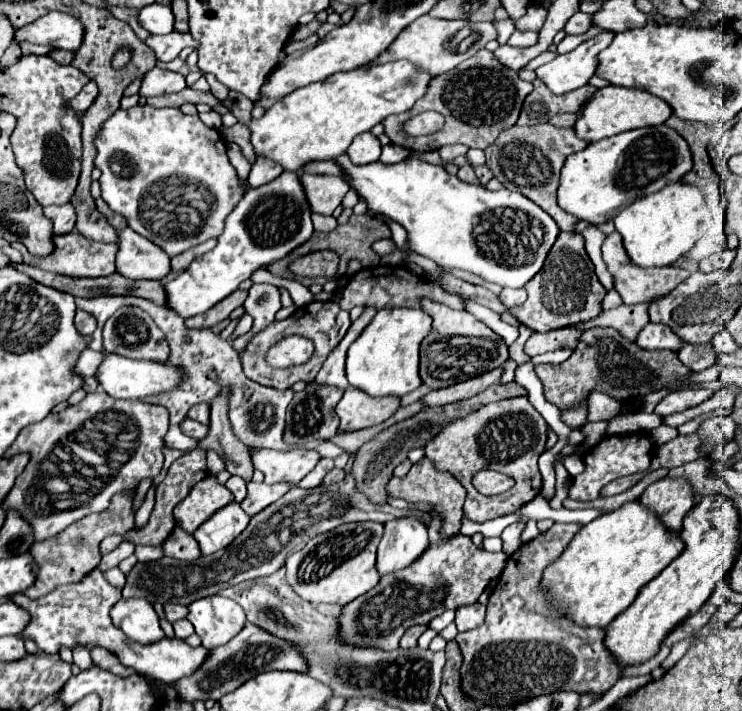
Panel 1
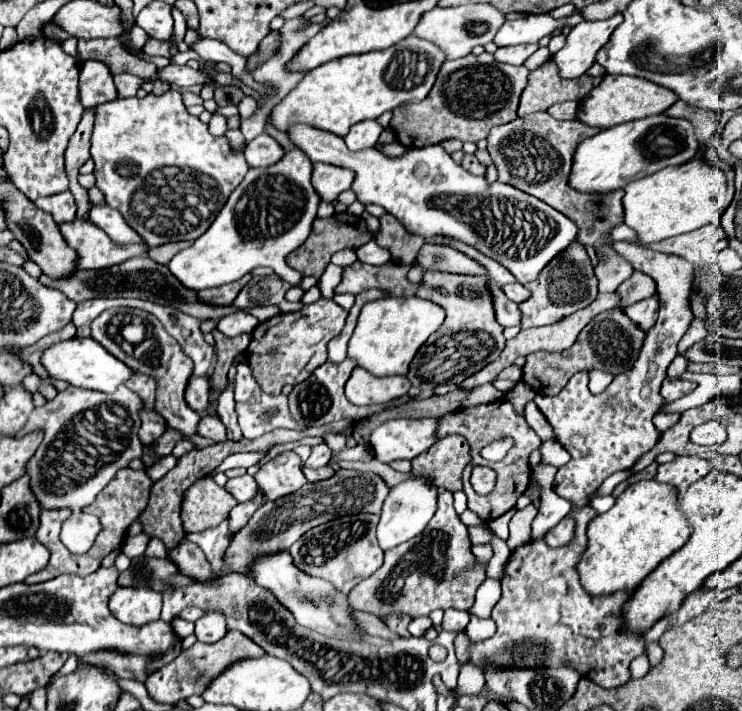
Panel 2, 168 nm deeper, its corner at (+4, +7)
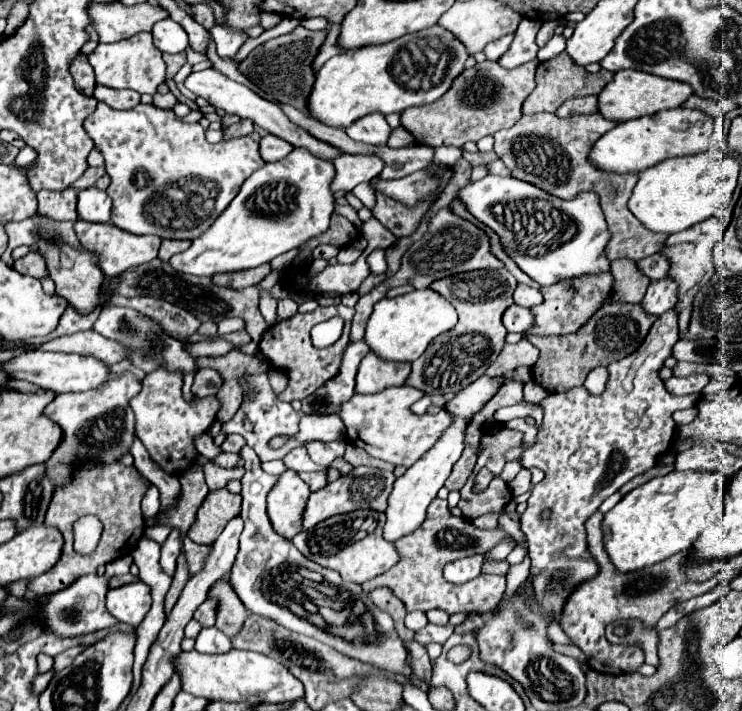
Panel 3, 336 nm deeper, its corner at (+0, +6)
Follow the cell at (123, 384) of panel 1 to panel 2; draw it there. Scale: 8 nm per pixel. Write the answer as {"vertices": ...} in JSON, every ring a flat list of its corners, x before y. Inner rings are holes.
{"vertices":[[72,338,58,342,42,354,42,364,46,366,48,374,56,380,66,380,70,382,70,386,100,390,100,392,114,392,120,384,126,384,136,374,122,360,106,352,106,348,100,346,94,338]]}

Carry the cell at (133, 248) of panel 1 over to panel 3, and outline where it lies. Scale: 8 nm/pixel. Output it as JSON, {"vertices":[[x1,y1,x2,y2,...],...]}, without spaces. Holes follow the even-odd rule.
{"vertices":[[98,187,78,191,78,217,90,223,110,223,112,199]]}

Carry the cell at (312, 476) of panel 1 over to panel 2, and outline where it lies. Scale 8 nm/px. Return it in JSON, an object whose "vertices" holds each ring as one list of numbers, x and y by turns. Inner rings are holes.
{"vertices":[[318,444,318,446,312,448,312,454,310,454,310,458,304,462,304,466,306,466,306,468,320,468,320,466,326,466,326,464,330,462,330,456,332,456,330,448,328,448,326,444]]}

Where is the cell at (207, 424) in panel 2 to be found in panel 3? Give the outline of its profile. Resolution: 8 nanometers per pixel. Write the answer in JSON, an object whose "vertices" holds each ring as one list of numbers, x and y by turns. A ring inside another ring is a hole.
{"vertices":[[228,435,226,441,222,443,222,451,226,451,226,453,240,453,240,449,244,445,246,445,244,437,240,437,240,435]]}

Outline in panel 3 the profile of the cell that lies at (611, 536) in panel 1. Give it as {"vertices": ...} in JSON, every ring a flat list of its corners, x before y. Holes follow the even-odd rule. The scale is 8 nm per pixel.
{"vertices":[[672,471,630,491,608,511,608,515,604,515,602,523,604,535,606,525,610,527,610,543,606,543,606,551,616,569,642,569,688,549,704,531,709,513,722,517,724,502,718,487,725,486,726,482,725,476,714,471]]}

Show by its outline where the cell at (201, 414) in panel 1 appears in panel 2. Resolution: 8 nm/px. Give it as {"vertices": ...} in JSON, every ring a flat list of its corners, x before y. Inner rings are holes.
{"vertices":[[190,378,188,386,186,386,186,404,194,412,204,414,208,410,208,396,210,396,208,378]]}

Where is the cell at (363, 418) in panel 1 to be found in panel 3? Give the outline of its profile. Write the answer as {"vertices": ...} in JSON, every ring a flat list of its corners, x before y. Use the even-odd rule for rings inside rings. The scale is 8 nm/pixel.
{"vertices":[[368,353,356,375,356,391,358,393,378,393,386,387,404,385,410,373,410,363,396,363,396,361,384,361,376,353]]}

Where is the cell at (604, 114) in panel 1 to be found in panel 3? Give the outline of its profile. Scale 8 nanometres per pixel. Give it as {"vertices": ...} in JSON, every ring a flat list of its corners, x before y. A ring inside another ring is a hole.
{"vertices":[[622,69,622,71,614,73,614,79,598,95,598,109,604,117,622,123,622,121,638,119,638,117,652,115,652,113,658,113,658,111,664,111,664,109,676,109,692,93,694,91,688,83,670,81,670,79,652,75,652,73,644,73,644,71,636,71,636,69]]}

